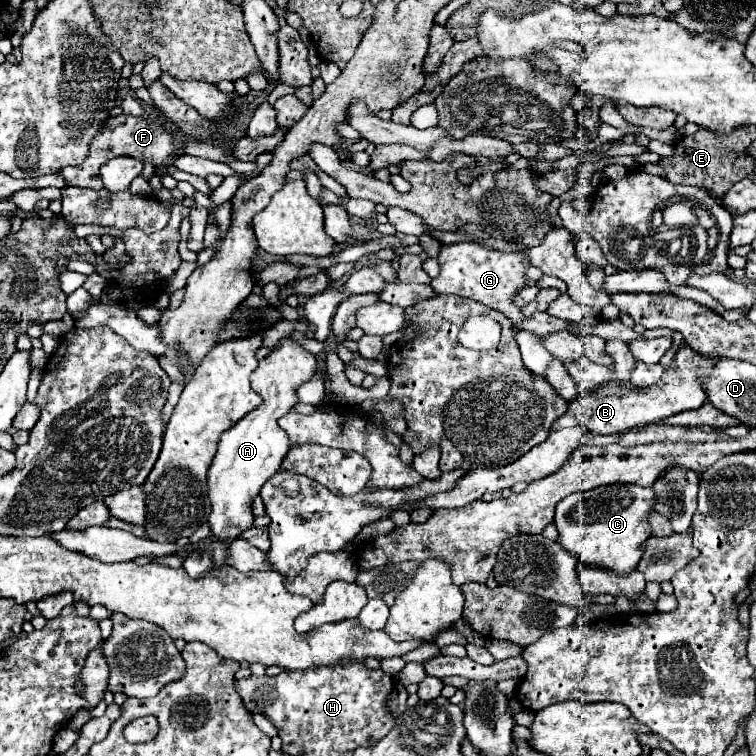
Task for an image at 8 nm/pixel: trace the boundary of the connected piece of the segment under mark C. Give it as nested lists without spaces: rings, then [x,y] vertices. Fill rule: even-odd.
[[[612,484],[588,492],[570,494],[556,506],[554,524],[558,528],[558,544],[578,556],[582,564],[606,568],[626,576],[642,558],[642,544],[652,534],[648,510],[654,508],[654,490],[634,484]]]

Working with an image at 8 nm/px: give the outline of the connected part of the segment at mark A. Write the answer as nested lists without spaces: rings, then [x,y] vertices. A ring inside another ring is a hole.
[[[284,338],[278,344],[278,350],[260,360],[260,366],[252,372],[252,388],[264,398],[264,402],[222,434],[218,452],[208,470],[208,498],[212,504],[208,524],[212,536],[218,540],[232,542],[242,534],[242,530],[252,526],[252,500],[260,494],[262,484],[278,470],[290,450],[288,434],[278,426],[278,418],[290,412],[290,408],[298,402],[294,390],[304,380],[310,380],[314,370],[316,356],[290,338]]]

